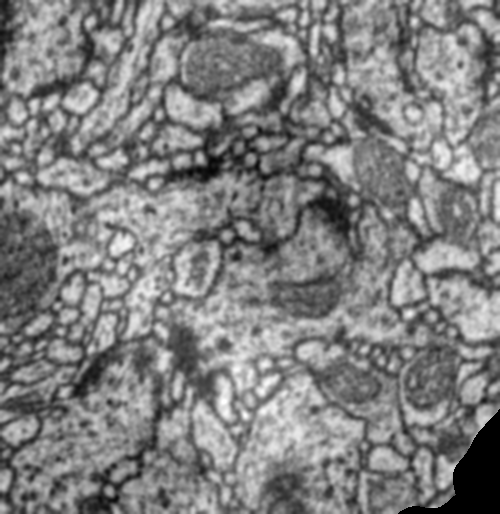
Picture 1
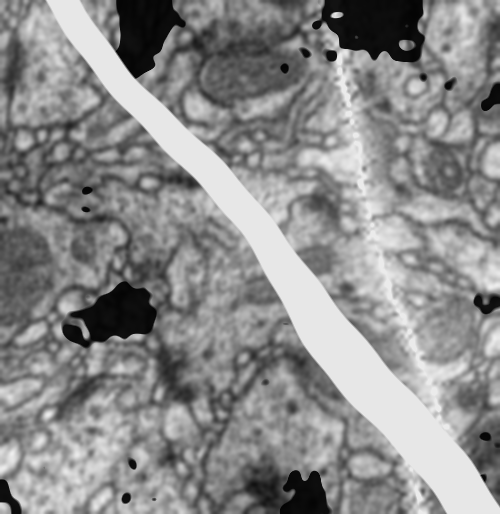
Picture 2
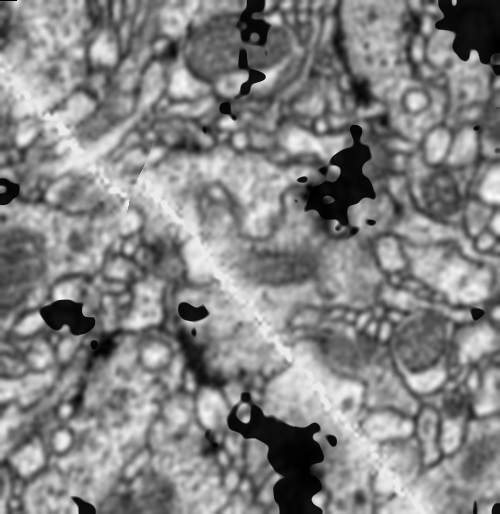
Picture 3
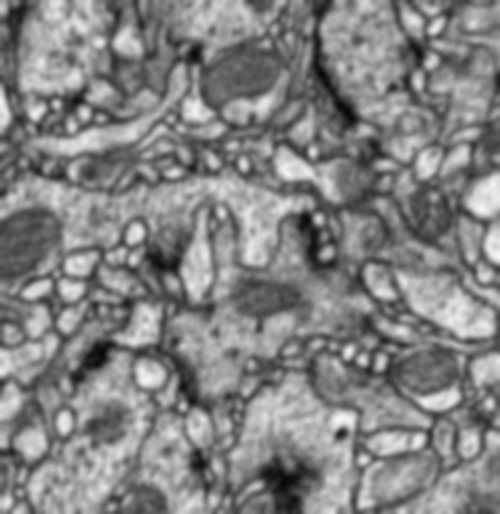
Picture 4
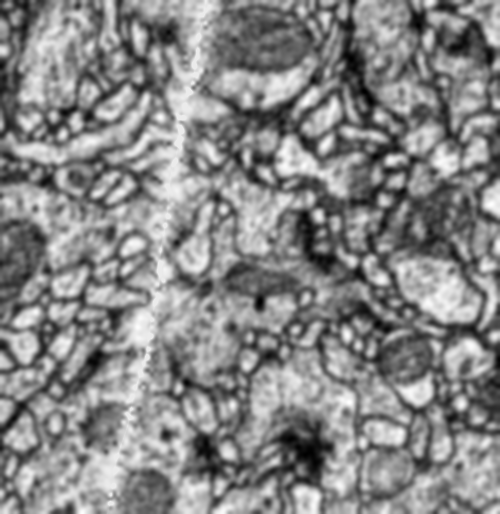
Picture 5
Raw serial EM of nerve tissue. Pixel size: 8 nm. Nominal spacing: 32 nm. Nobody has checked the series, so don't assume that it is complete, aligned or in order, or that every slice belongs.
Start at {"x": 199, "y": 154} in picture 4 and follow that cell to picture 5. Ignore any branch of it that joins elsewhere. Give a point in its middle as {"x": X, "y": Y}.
{"x": 211, "y": 151}

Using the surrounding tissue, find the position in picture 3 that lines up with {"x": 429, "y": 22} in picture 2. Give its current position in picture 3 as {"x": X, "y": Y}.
{"x": 431, "y": 36}

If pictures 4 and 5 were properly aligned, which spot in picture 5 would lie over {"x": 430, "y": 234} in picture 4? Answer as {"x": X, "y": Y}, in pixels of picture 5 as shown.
{"x": 444, "y": 232}

